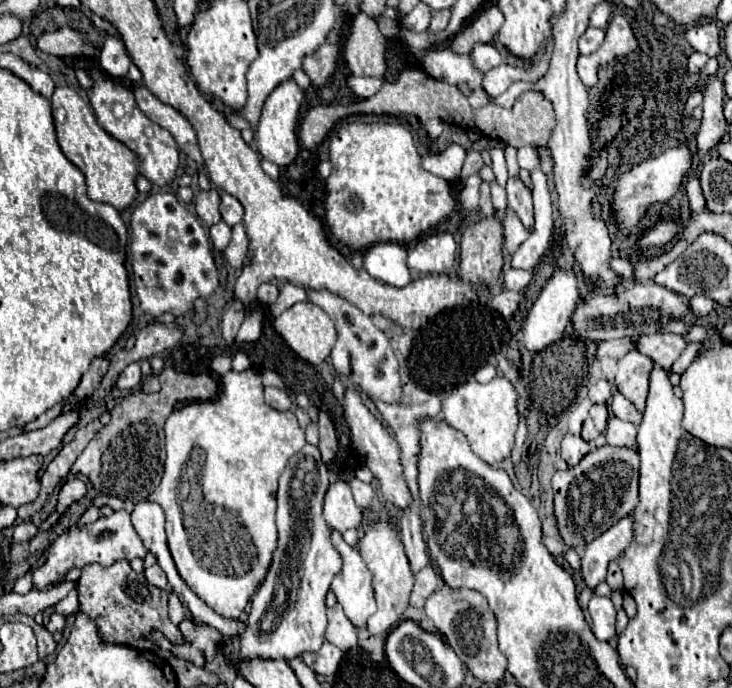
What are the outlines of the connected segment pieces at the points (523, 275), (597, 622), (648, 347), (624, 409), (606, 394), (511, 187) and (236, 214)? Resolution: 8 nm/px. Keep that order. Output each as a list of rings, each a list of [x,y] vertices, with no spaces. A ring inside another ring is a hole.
[[[508,268],[502,276],[502,286],[506,290],[524,290],[528,286],[532,278],[532,272],[526,272],[526,270],[514,270],[514,268]]]
[[[592,596],[588,604],[588,612],[592,618],[592,630],[594,636],[602,642],[610,642],[616,636],[616,610],[610,598],[606,596]]]
[[[650,334],[650,336],[638,336],[634,342],[634,348],[648,356],[656,366],[670,368],[672,362],[680,356],[680,352],[686,348],[686,340],[680,334]]]
[[[614,392],[610,408],[612,408],[612,412],[614,412],[616,418],[628,420],[632,424],[640,424],[640,420],[642,420],[642,414],[636,412],[636,408],[632,408],[632,402],[628,402],[620,392]]]
[[[598,380],[596,384],[590,386],[590,400],[594,404],[606,404],[610,396],[612,396],[612,388],[606,380]]]
[[[510,178],[506,184],[508,192],[508,208],[520,218],[528,232],[534,232],[534,210],[532,210],[532,194],[522,184],[520,178]]]
[[[226,192],[220,194],[220,200],[222,200],[222,202],[220,202],[220,214],[222,214],[222,220],[224,220],[228,226],[240,224],[240,222],[242,222],[242,214],[244,214],[240,202],[238,202],[234,196],[226,194]]]

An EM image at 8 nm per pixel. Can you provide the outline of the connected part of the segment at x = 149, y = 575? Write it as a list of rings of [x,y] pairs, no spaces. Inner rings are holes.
[[[154,564],[154,566],[146,568],[146,570],[144,570],[144,574],[146,574],[146,580],[148,580],[150,584],[154,584],[154,586],[158,586],[158,588],[166,590],[168,580],[166,580],[166,576],[164,576],[164,572],[162,572],[162,568],[160,568],[158,564]]]

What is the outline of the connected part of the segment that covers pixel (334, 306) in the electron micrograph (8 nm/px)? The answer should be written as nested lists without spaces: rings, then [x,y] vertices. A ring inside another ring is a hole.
[[[308,290],[308,300],[320,306],[334,322],[338,332],[338,342],[332,348],[332,364],[340,376],[358,384],[358,388],[370,396],[376,396],[388,404],[402,402],[402,388],[400,388],[400,374],[398,374],[398,360],[392,352],[390,340],[386,334],[374,326],[372,318],[366,316],[360,308],[352,306],[344,298],[338,298],[326,290]]]

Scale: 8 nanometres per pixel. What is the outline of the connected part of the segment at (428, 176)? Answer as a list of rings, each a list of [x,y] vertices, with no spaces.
[[[344,124],[330,136],[328,150],[332,174],[326,178],[324,218],[332,236],[354,252],[378,242],[410,244],[458,210],[448,182],[422,168],[412,132],[402,124]]]

